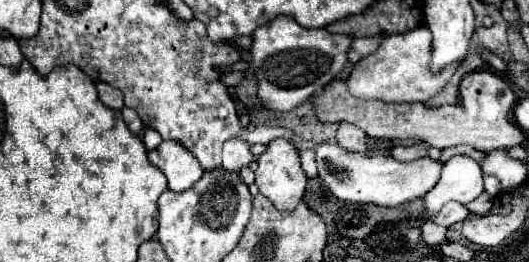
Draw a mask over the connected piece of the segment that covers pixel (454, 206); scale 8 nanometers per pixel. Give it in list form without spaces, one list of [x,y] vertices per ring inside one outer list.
[[[449,202],[449,204],[445,204],[445,206],[441,208],[441,212],[433,218],[433,222],[439,224],[439,226],[449,228],[449,226],[453,226],[455,222],[467,220],[469,216],[471,216],[471,212],[469,212],[463,204],[459,204],[459,202]]]

